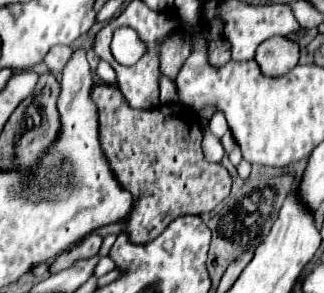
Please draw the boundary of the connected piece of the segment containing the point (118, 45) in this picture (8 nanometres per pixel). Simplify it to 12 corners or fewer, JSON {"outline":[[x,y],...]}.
{"outline":[[129,27],[115,30],[110,48],[125,66],[145,52],[143,42]]}

